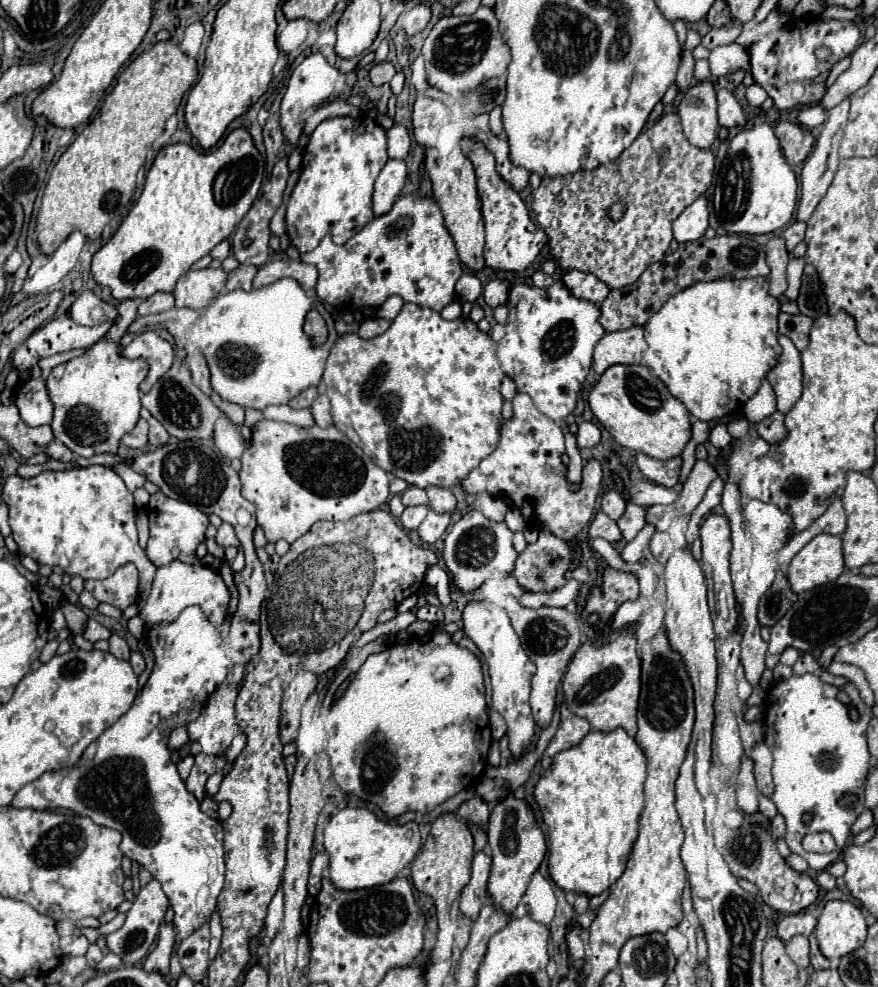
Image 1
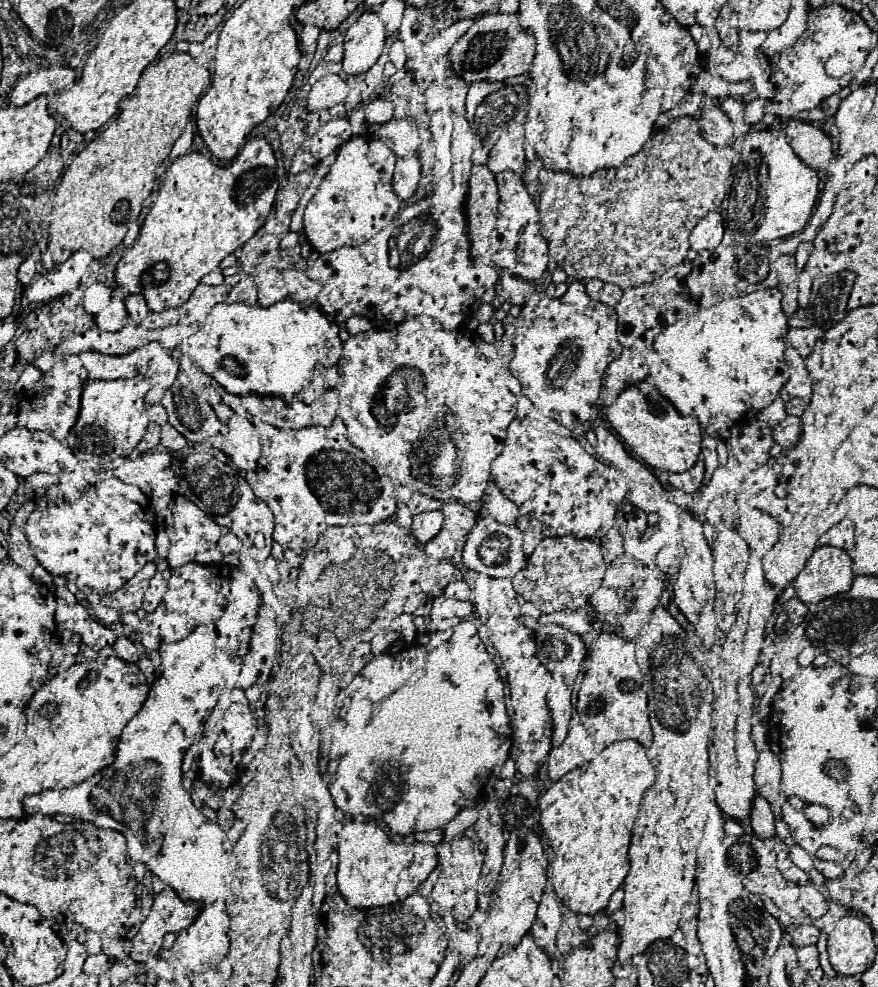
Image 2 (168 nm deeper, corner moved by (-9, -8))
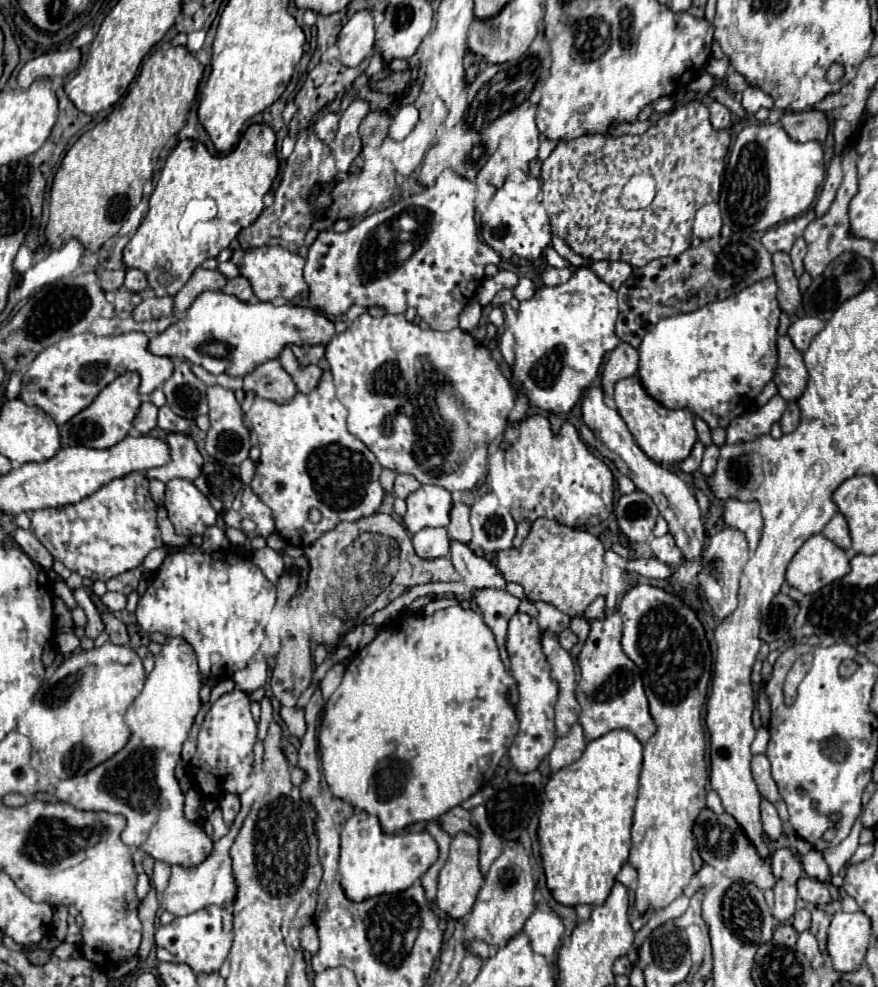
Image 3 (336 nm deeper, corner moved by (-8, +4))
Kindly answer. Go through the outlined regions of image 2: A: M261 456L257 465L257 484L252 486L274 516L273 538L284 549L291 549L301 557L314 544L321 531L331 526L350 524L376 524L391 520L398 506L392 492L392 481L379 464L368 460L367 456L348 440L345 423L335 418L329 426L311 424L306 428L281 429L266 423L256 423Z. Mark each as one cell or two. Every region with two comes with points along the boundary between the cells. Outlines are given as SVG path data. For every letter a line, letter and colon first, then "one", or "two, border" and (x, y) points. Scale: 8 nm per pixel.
A: one

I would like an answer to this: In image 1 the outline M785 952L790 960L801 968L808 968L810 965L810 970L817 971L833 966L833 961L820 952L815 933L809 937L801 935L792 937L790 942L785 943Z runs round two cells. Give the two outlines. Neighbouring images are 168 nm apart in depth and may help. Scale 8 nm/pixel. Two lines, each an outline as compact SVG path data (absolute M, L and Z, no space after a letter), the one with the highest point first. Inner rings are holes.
M815 933L809 936L809 949L811 967L810 970L812 971L825 970L833 966L833 961L831 959L826 958L826 956L824 956L822 952L820 952L820 947L818 946Z
M801 935L792 937L790 942L785 943L785 952L794 964L801 968L808 968L810 965L809 937Z

